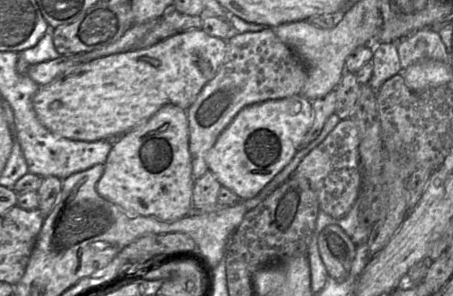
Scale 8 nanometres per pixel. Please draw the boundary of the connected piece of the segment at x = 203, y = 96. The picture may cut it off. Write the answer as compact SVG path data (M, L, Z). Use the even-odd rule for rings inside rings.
M273 28L238 33L227 40L227 51L217 74L203 87L186 110L189 123L189 152L192 176L199 179L208 171L206 156L218 136L246 106L301 93L307 80L305 65L283 43Z

